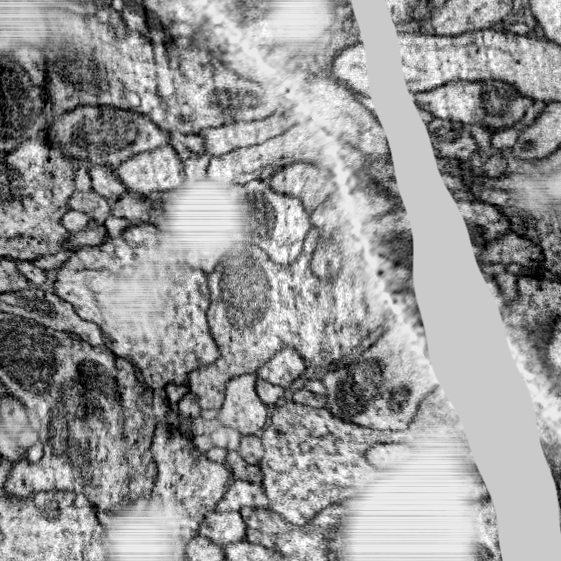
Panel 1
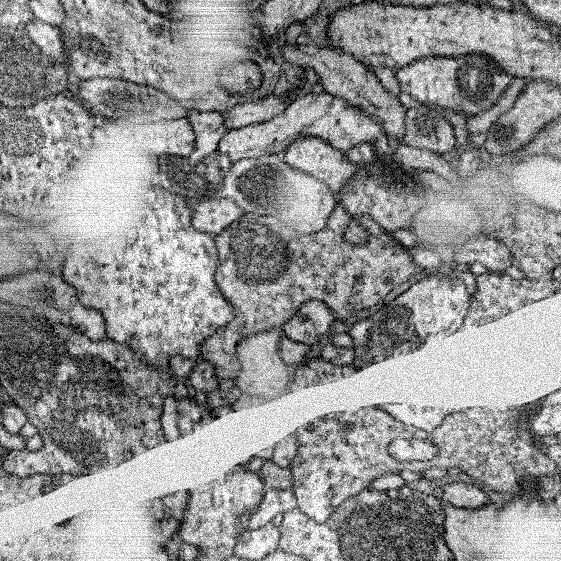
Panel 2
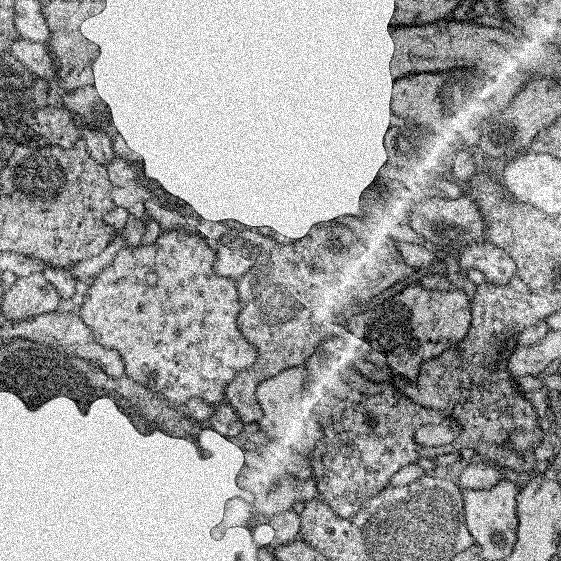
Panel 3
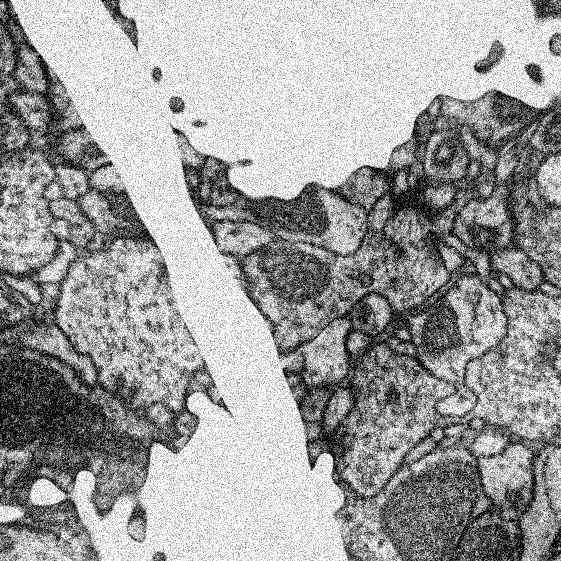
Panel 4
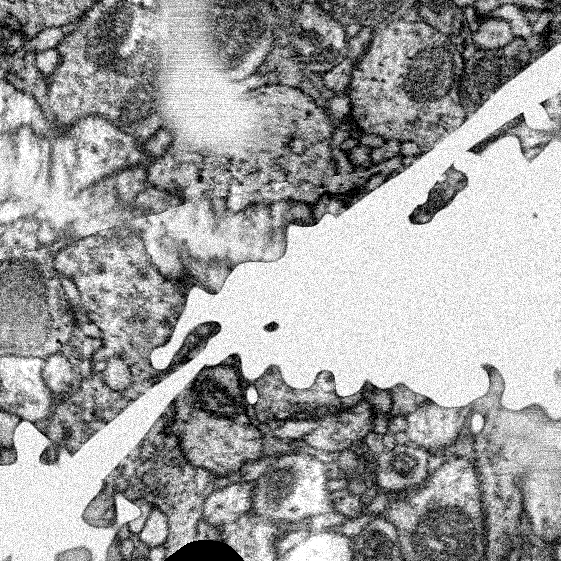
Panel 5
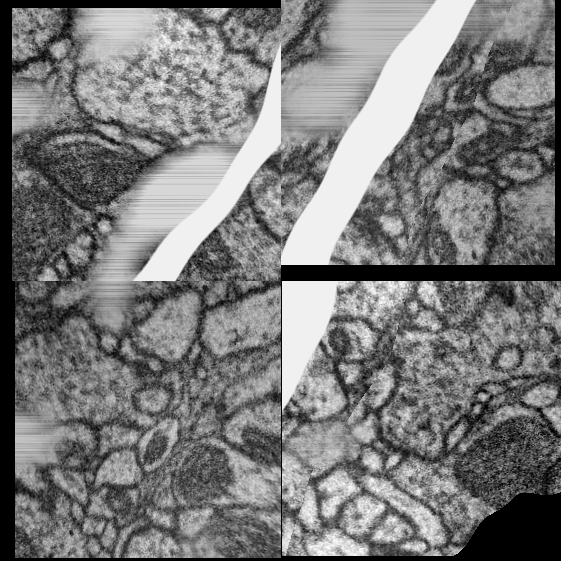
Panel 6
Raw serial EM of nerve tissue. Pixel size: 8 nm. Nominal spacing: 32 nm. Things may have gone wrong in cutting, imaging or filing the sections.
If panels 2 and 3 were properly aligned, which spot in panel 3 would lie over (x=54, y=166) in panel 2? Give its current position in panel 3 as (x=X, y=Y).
(x=73, y=209)

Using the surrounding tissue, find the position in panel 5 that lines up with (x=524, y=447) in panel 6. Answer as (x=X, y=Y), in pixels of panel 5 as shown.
(x=12, y=322)

